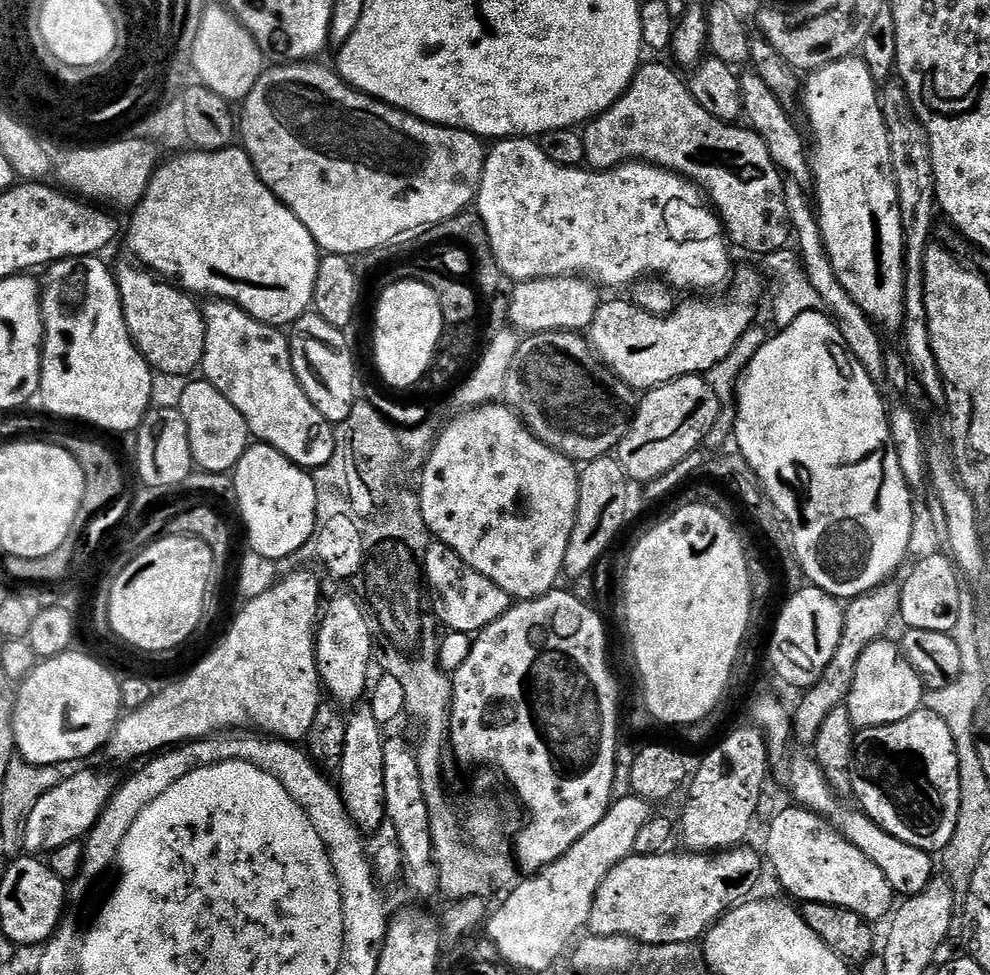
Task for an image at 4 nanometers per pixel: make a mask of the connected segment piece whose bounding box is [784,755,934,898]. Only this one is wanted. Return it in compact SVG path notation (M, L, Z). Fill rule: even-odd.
M811 755L792 756L785 762L784 784L792 788L792 796L796 799L793 801L799 807L808 808L811 812L817 812L818 815L827 818L851 844L858 846L858 850L862 850L862 854L866 854L866 858L870 858L870 862L874 862L874 866L878 866L878 870L886 874L886 882L890 882L897 897L917 896L928 888L929 881L934 878L933 853L924 852L918 846L910 846L884 832L882 826L875 824L863 810L857 810L855 807L844 808L843 802L840 801L843 799L828 784L828 780Z

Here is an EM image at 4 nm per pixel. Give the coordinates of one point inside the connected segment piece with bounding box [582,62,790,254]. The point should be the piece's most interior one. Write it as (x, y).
(656, 120)

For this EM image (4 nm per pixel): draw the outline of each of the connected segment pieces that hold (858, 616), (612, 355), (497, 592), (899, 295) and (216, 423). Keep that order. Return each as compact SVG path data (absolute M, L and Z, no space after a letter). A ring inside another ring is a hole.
M889 582L880 584L866 594L856 596L847 601L844 608L844 621L842 622L842 638L838 638L838 646L834 650L834 658L830 658L830 666L822 670L818 679L803 689L800 701L796 704L796 712L791 713L792 727L797 741L808 746L815 745L818 726L822 726L823 719L830 714L830 710L841 707L850 694L850 686L854 682L854 670L858 670L858 658L876 640L883 640L889 635L888 627L892 620L897 619L900 611L900 584Z
M737 267L731 277L731 284L732 289L729 290L725 300L684 298L668 316L652 316L628 298L605 299L594 314L594 322L586 330L586 339L602 363L633 390L651 390L683 376L705 374L730 354L735 343L757 319L755 304L759 302L760 295L764 292L764 284L760 281L759 274L752 268Z
M432 542L426 550L424 579L430 593L430 608L437 621L448 632L467 632L479 634L490 622L498 622L506 610L510 610L514 598L495 584L486 574L478 574L474 566L470 566L450 546Z
M855 55L830 62L805 80L808 81L802 84L802 104L804 100L804 112L812 127L810 163L816 188L814 209L825 254L838 282L868 319L884 332L899 333L904 327L904 235L890 138L880 109L878 82L873 79L866 62Z
M196 379L181 390L178 401L182 418L186 418L186 430L190 430L190 450L195 467L201 472L231 473L250 446L248 423L226 394L217 390L209 380Z

